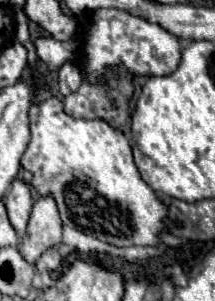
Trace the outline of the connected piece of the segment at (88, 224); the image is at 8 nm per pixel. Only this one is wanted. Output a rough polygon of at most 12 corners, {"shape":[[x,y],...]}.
{"shape":[[29,112],[21,166],[65,226],[113,246],[157,246],[167,208],[129,138]]}

